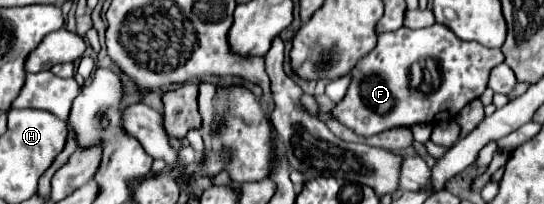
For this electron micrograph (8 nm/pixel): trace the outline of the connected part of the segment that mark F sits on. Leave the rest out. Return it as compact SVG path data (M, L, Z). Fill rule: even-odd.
M441 23L425 29L401 27L379 35L375 49L351 69L351 85L345 99L335 105L333 115L363 137L371 137L393 127L439 121L441 117L455 119L465 105L483 95L489 71L499 63L503 63L503 53L499 49L461 41ZM413 67L419 67L419 79L417 73L413 73L417 71Z

